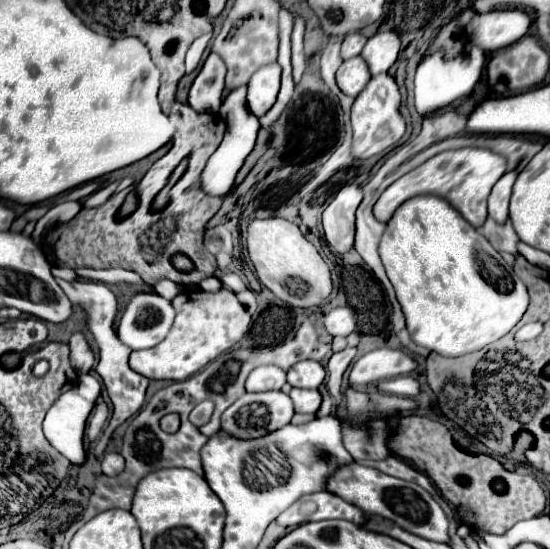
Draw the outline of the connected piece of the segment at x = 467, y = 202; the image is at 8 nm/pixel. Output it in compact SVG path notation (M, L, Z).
M464 147L456 151L444 151L436 157L428 159L420 167L412 169L410 173L396 179L376 201L374 217L378 221L388 223L394 211L408 199L418 195L438 195L444 197L472 227L480 227L486 221L486 199L494 187L494 183L506 173L506 159L490 149L478 147Z

